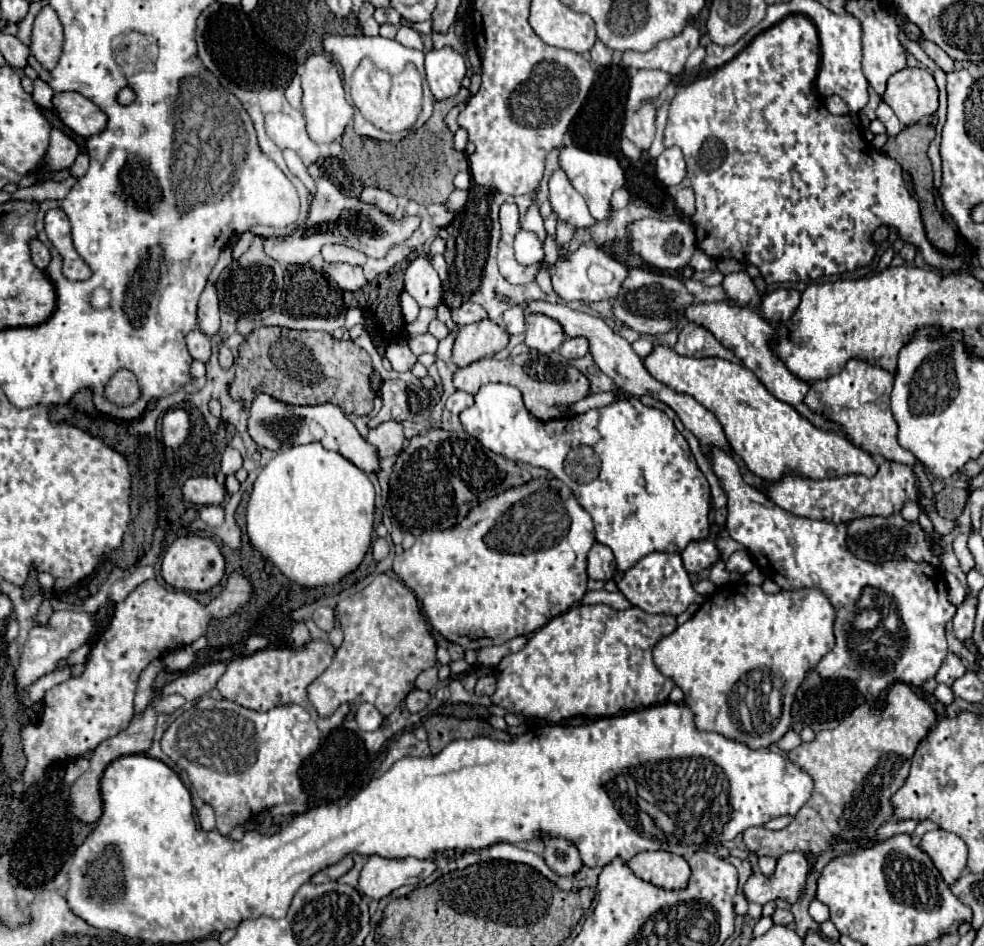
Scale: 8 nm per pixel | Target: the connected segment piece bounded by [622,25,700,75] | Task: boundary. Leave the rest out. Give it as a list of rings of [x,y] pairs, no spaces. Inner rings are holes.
[[[686,25],[680,35],[660,41],[652,51],[626,51],[622,55],[622,65],[636,69],[660,69],[670,75],[676,75],[684,69],[688,55],[698,47],[698,39],[698,29]]]

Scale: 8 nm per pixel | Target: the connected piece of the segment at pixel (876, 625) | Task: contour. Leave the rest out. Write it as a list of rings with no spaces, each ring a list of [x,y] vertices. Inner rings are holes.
[[[710,447],[708,457],[728,497],[728,535],[752,553],[750,557],[764,577],[782,589],[818,587],[836,607],[836,645],[816,665],[820,677],[860,681],[864,675],[864,689],[858,691],[868,701],[878,699],[892,683],[902,681],[920,687],[926,679],[936,677],[948,653],[944,637],[946,623],[956,613],[956,605],[948,601],[944,573],[940,573],[938,567],[914,563],[908,557],[884,563],[858,559],[846,545],[848,521],[832,523],[792,515],[776,507],[764,493],[746,485],[730,453],[720,447]],[[860,639],[866,643],[864,649]]]

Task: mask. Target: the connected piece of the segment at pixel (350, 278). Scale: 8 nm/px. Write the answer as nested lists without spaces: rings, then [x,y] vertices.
[[[326,265],[328,275],[340,285],[340,289],[346,291],[358,291],[364,285],[368,285],[362,267],[352,267],[352,265]]]

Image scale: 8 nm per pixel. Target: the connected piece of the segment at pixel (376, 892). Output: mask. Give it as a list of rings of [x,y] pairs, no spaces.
[[[372,855],[364,865],[358,881],[358,893],[370,899],[388,897],[394,889],[402,885],[418,885],[422,879],[432,875],[436,869],[436,859],[380,859]]]

